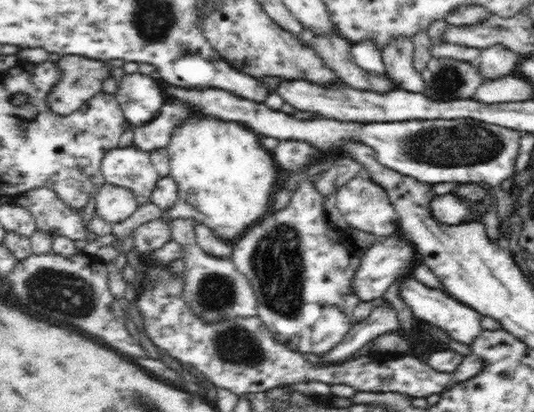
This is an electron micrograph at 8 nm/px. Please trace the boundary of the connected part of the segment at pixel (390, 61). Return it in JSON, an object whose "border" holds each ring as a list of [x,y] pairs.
{"border":[[[390,39],[389,43],[381,50],[381,57],[385,66],[385,74],[394,81],[396,89],[424,92],[424,79],[412,65],[413,44],[410,39]]]}

